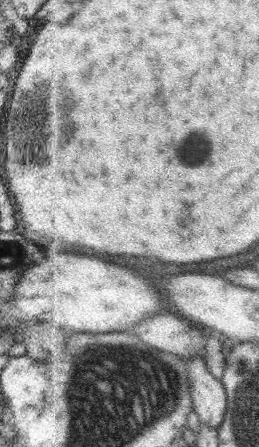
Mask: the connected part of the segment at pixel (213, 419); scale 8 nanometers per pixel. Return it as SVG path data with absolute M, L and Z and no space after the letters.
M201 353L193 356L191 360L189 358L184 360L192 375L195 411L198 413L201 423L220 430L220 427L226 422L230 397L224 381L209 371L205 357L205 353Z

